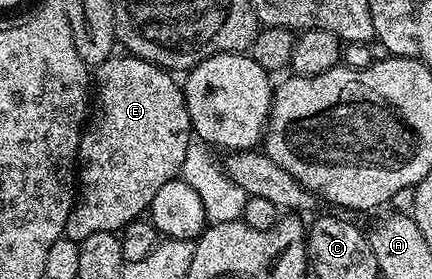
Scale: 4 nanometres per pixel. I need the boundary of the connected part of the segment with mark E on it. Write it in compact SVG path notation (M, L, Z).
M114 56L108 58L103 64L95 67L95 106L97 102L97 111L94 114L92 111L87 125L81 132L81 143L77 149L79 185L75 190L75 201L71 212L67 216L64 232L64 237L66 239L70 238L73 244L79 244L83 240L87 240L87 236L91 236L94 232L120 232L124 230L127 223L134 222L136 218L142 217L148 211L151 200L155 200L155 192L159 192L159 188L163 188L163 184L167 184L171 179L178 177L182 173L181 166L184 167L186 165L185 157L187 156L187 148L191 141L191 127L182 83L178 79L176 82L173 79L176 77L170 71L161 69L161 67L156 66L153 62L132 56L124 57Z

